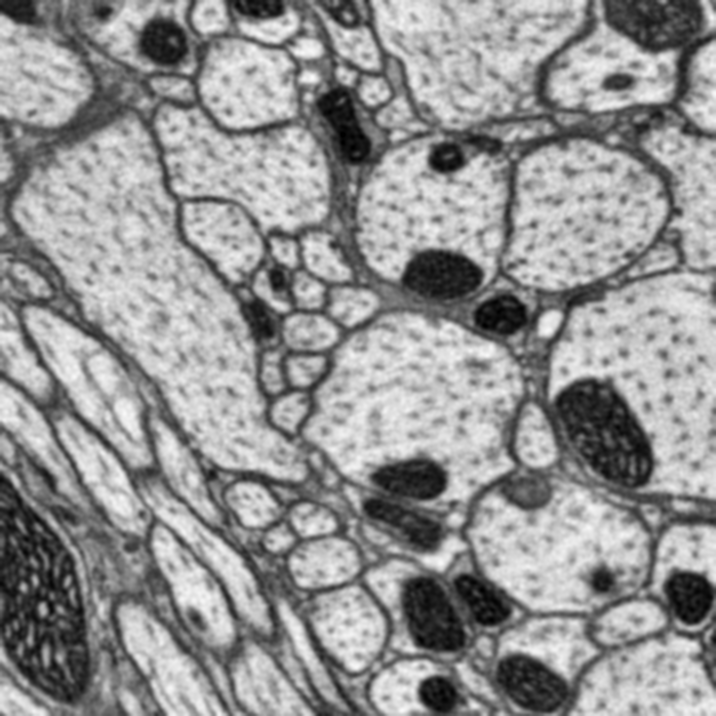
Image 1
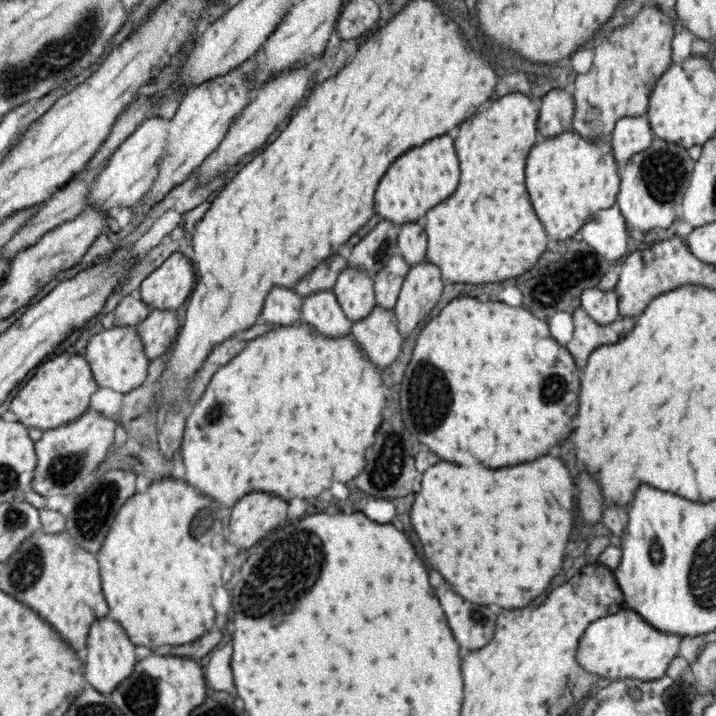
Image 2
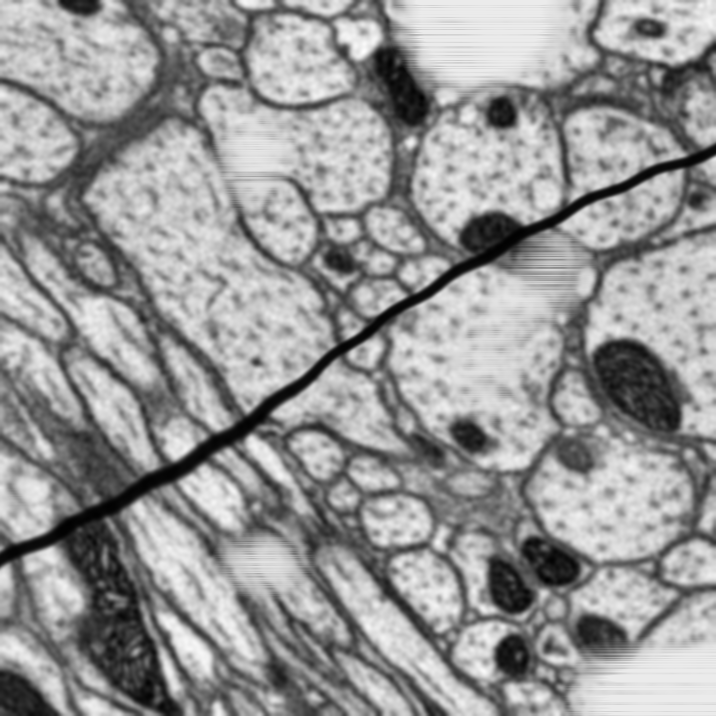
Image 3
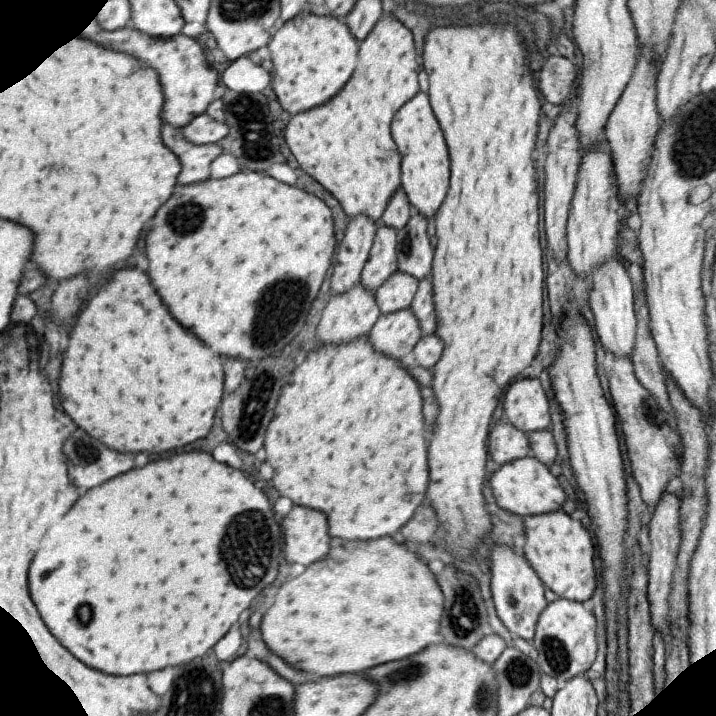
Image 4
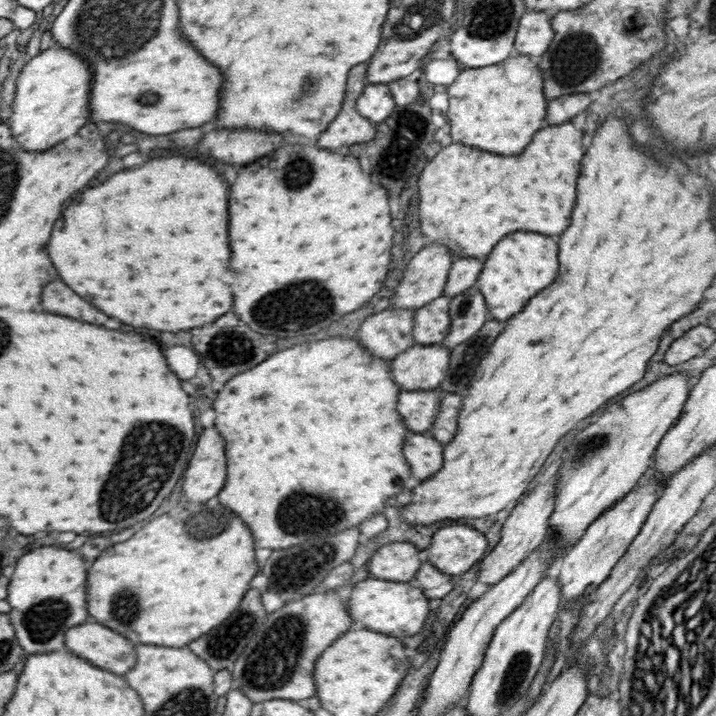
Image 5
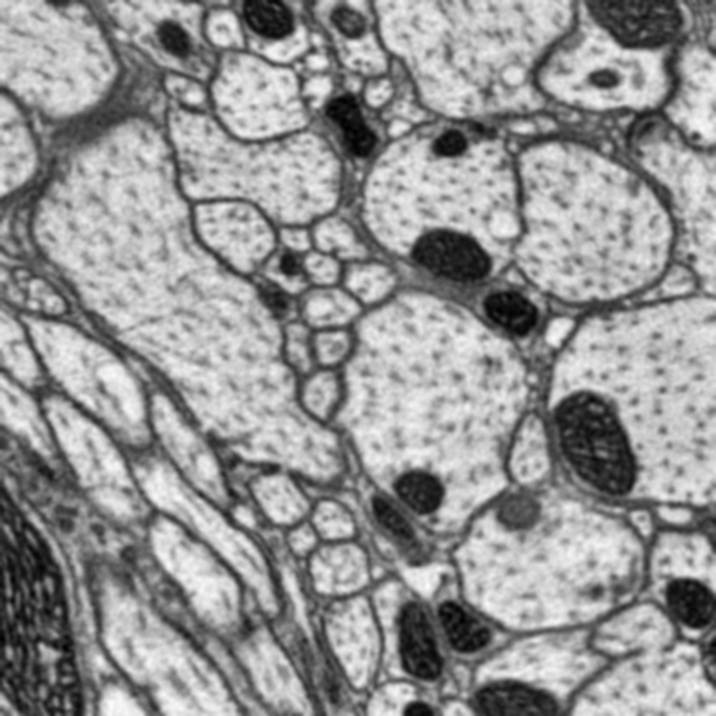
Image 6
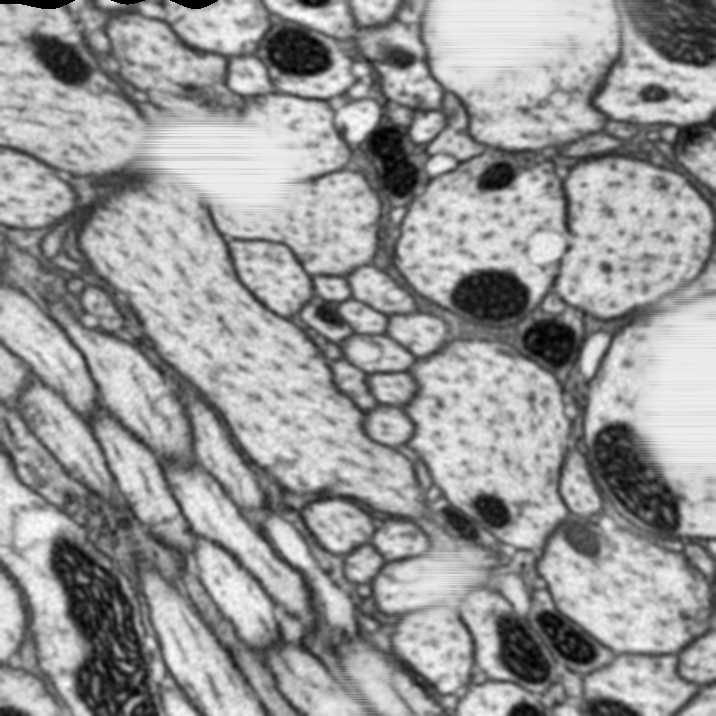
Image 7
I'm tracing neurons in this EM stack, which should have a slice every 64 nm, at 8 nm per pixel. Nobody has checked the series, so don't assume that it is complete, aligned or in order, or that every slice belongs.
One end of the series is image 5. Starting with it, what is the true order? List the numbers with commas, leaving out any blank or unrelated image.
5, 1, 6, 7, 3, 2, 4

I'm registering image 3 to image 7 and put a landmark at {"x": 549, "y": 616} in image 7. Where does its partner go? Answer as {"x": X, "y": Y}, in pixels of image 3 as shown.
{"x": 529, "y": 539}

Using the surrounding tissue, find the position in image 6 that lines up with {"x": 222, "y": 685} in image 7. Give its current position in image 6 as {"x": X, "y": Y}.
{"x": 169, "y": 650}

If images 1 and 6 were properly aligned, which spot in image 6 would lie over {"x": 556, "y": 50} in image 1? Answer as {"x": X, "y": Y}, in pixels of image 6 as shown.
{"x": 537, "y": 41}

